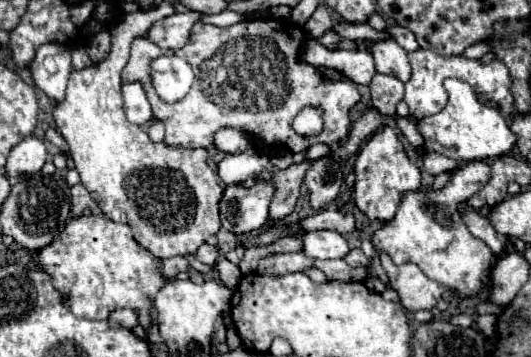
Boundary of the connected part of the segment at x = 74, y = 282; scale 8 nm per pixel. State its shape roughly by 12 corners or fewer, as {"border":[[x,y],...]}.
{"border":[[74,217],[38,251],[76,317],[138,311],[166,283],[128,225]]}

